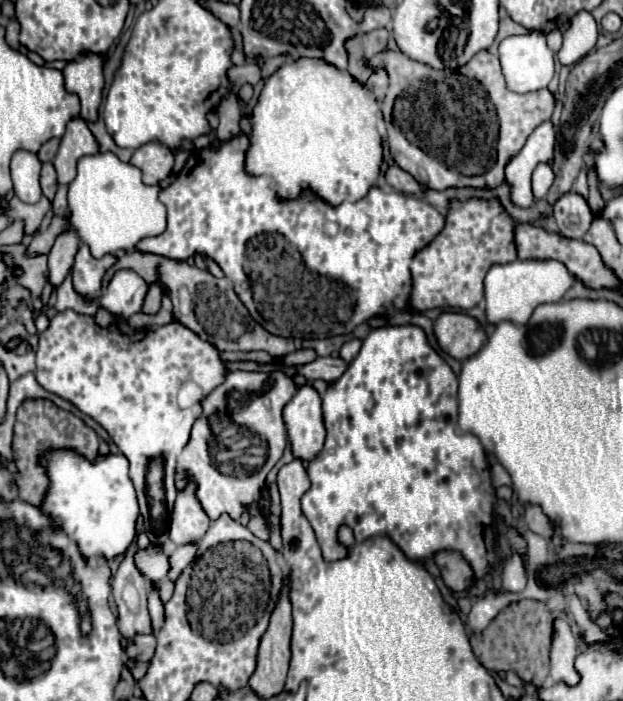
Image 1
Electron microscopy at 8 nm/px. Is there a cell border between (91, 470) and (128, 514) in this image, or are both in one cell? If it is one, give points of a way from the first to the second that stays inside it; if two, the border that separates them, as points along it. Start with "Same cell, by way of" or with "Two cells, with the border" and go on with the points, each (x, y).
Same cell, by way of (111, 512)

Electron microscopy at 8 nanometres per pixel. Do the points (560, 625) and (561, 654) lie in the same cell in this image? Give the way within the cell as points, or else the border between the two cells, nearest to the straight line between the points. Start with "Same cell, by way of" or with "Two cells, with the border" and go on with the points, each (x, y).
Same cell, by way of (567, 641)

